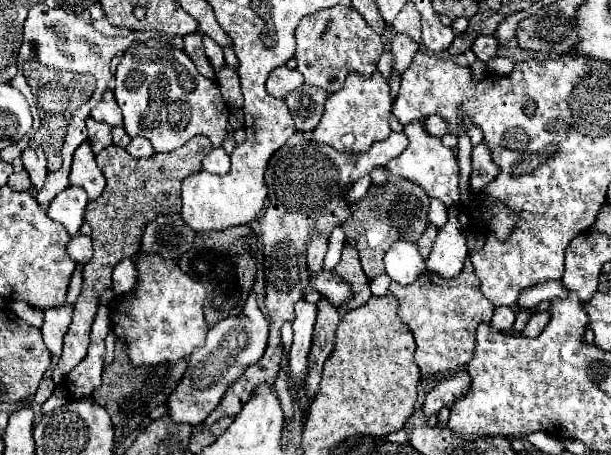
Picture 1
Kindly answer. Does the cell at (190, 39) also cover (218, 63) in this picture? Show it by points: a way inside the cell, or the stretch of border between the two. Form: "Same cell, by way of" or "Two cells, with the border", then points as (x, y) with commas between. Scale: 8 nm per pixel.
Two cells, with the border (203, 35), (205, 54), (207, 55), (207, 58), (209, 59), (209, 62), (211, 63), (211, 66), (213, 66), (213, 70), (216, 73)

